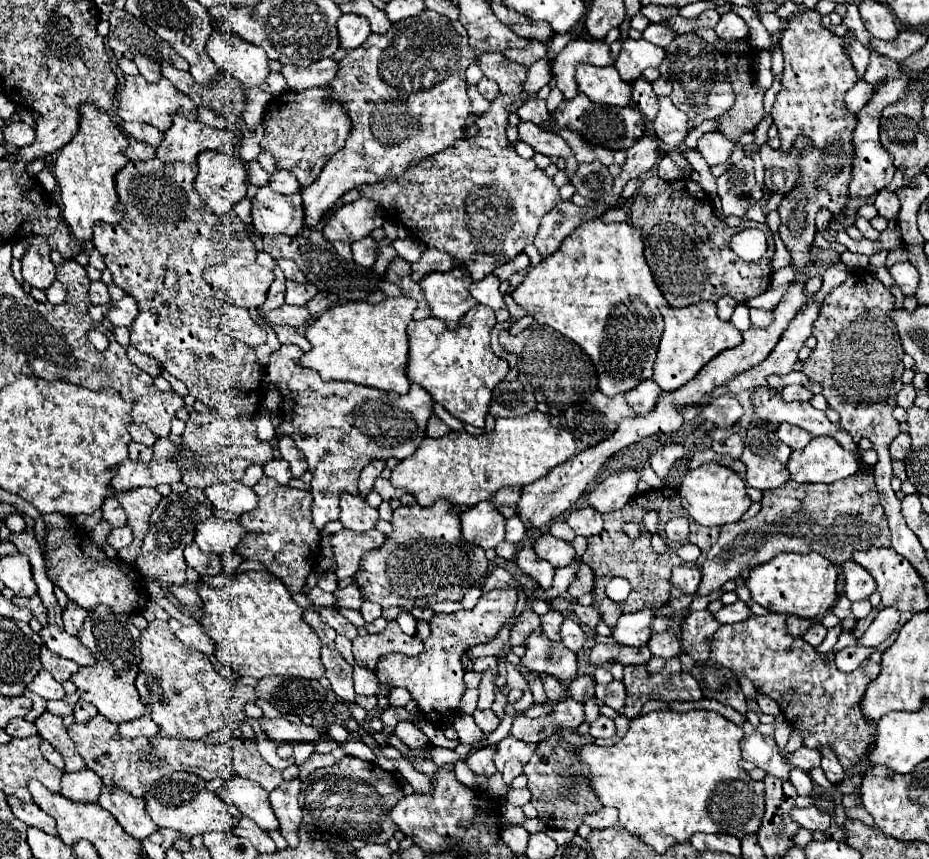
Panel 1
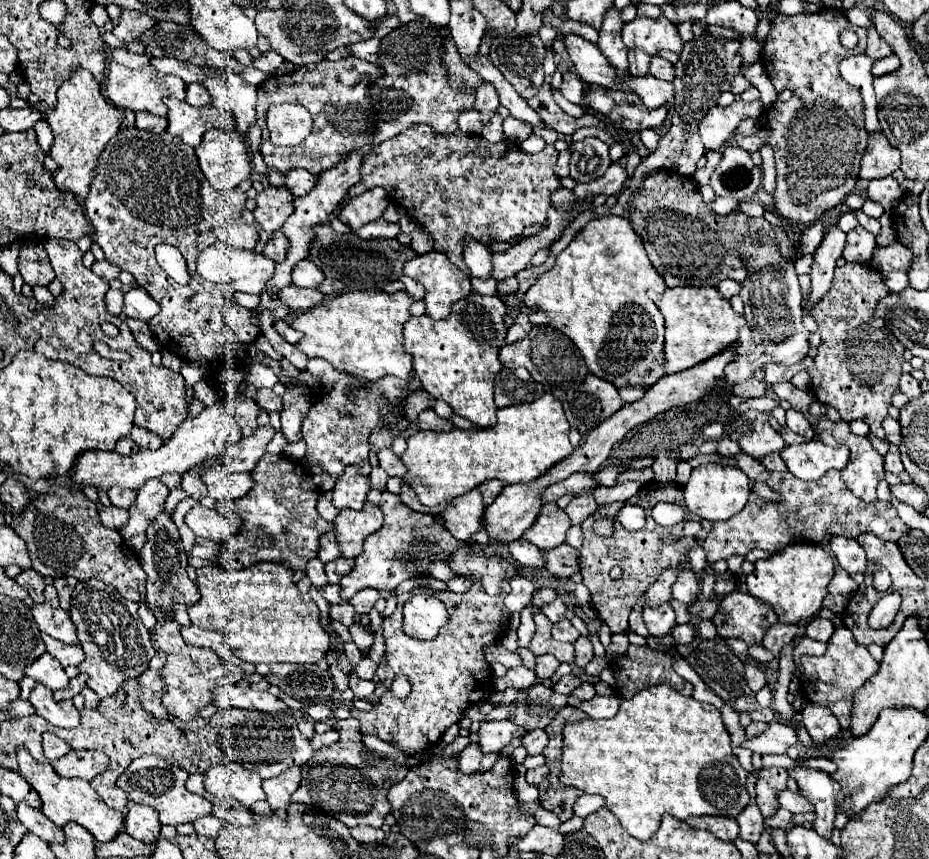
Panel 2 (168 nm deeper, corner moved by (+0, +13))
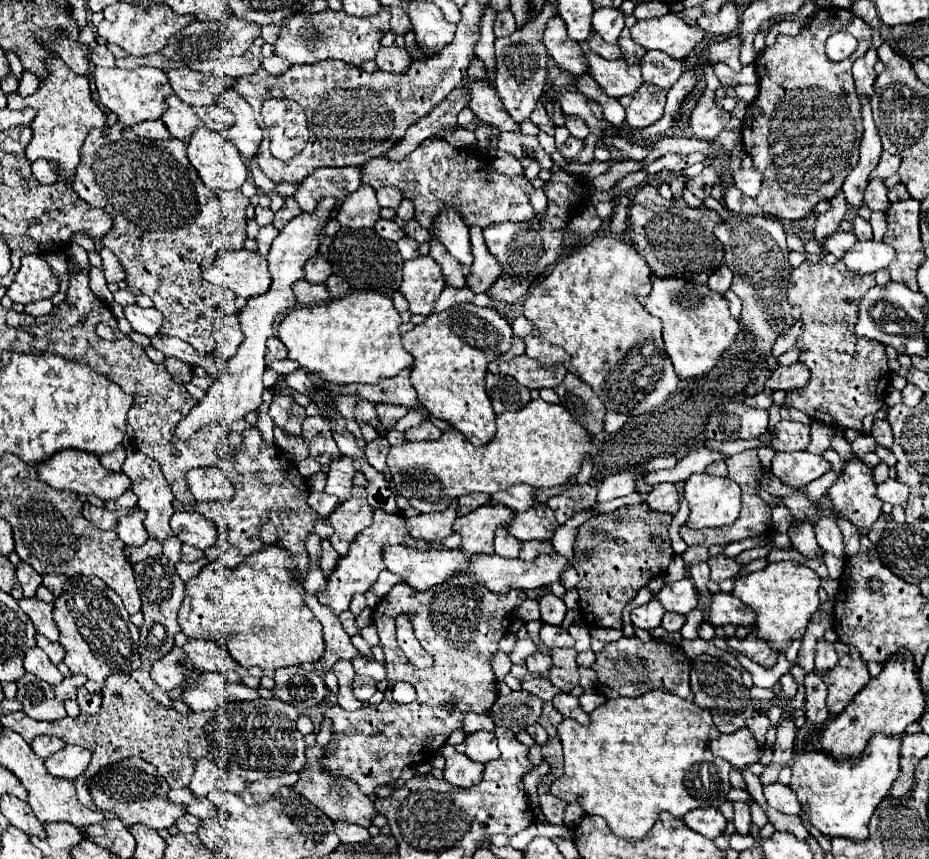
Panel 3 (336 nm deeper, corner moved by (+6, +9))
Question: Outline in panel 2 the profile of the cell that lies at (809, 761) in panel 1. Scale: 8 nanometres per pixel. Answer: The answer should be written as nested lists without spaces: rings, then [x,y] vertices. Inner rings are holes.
[[[772,721],[764,733],[760,733],[754,739],[746,739],[744,747],[748,747],[758,755],[764,755],[764,753],[786,753],[796,743],[798,743],[798,735],[792,727]]]

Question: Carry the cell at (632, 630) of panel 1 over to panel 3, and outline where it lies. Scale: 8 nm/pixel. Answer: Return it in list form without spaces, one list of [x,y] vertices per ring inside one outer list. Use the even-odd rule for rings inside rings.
[[[692,545],[682,553],[682,559],[686,565],[690,565],[692,561],[708,561],[708,547],[704,545]]]

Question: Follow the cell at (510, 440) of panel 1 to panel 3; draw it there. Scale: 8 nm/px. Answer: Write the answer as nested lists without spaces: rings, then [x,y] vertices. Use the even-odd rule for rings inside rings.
[[[544,399],[530,401],[520,411],[506,411],[496,415],[496,435],[490,443],[482,447],[474,447],[464,439],[462,433],[456,429],[442,431],[442,437],[438,441],[424,441],[424,443],[404,443],[402,447],[392,447],[386,459],[386,465],[390,469],[390,477],[394,479],[396,489],[402,497],[414,507],[418,513],[432,513],[432,511],[444,511],[448,509],[450,501],[470,495],[470,493],[496,493],[500,489],[508,489],[512,485],[530,485],[530,487],[558,487],[570,481],[570,477],[576,477],[580,473],[580,467],[590,455],[592,439],[586,427],[582,427],[578,421],[572,419],[572,415],[562,405],[550,405]]]

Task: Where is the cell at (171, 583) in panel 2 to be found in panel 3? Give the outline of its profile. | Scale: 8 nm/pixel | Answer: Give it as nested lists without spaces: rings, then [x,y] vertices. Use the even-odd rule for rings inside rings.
[[[160,557],[160,559],[146,559],[146,561],[140,561],[134,565],[134,579],[136,579],[136,585],[138,585],[138,591],[140,591],[140,599],[142,599],[142,615],[144,615],[144,625],[140,627],[140,641],[138,641],[138,647],[140,647],[140,657],[142,657],[142,665],[132,671],[130,675],[140,683],[140,687],[150,693],[156,701],[160,701],[162,705],[170,707],[170,699],[168,695],[158,689],[158,685],[154,685],[152,677],[150,677],[150,665],[158,659],[162,659],[172,647],[174,647],[174,635],[180,631],[180,625],[176,621],[176,613],[182,605],[182,599],[184,599],[184,583],[182,579],[178,577],[174,565],[166,559],[166,557]]]

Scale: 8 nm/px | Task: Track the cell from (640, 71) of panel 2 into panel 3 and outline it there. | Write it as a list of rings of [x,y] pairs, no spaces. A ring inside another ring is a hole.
[[[628,27],[622,29],[620,39],[618,39],[618,45],[624,49],[624,59],[626,59],[626,63],[630,63],[630,65],[640,63],[642,55],[646,53],[640,45],[636,45],[636,43],[630,39],[630,29],[628,29]]]

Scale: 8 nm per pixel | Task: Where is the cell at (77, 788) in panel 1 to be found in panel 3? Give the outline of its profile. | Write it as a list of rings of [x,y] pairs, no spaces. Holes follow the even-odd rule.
[[[64,745],[58,753],[50,755],[44,763],[50,775],[62,777],[62,779],[76,779],[82,775],[90,763],[92,753],[86,751],[84,747],[76,745]]]

